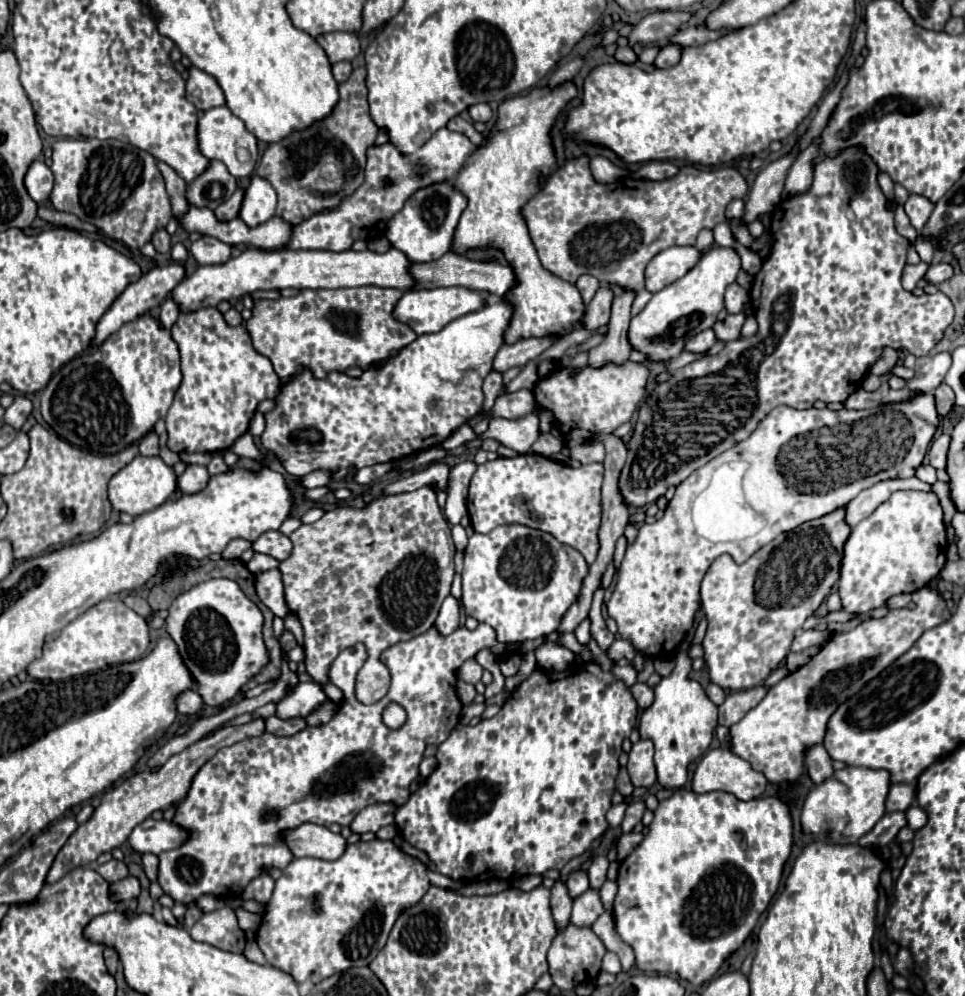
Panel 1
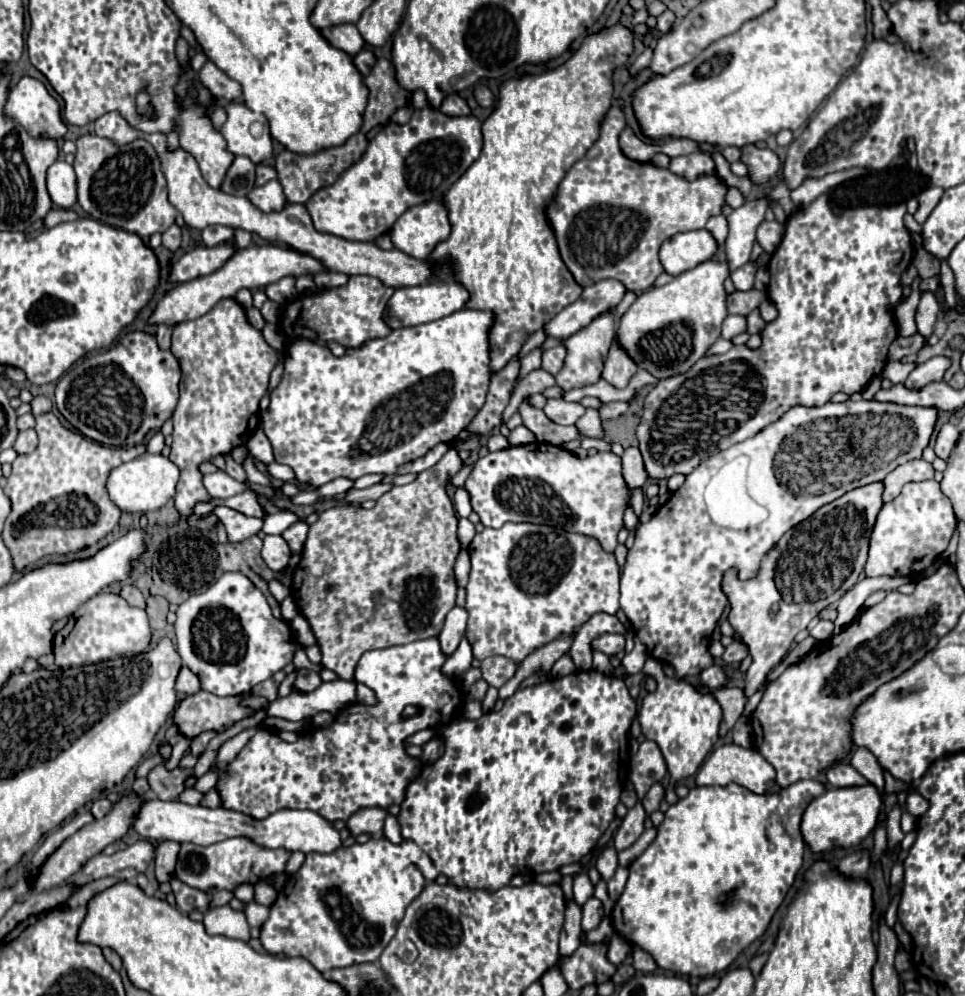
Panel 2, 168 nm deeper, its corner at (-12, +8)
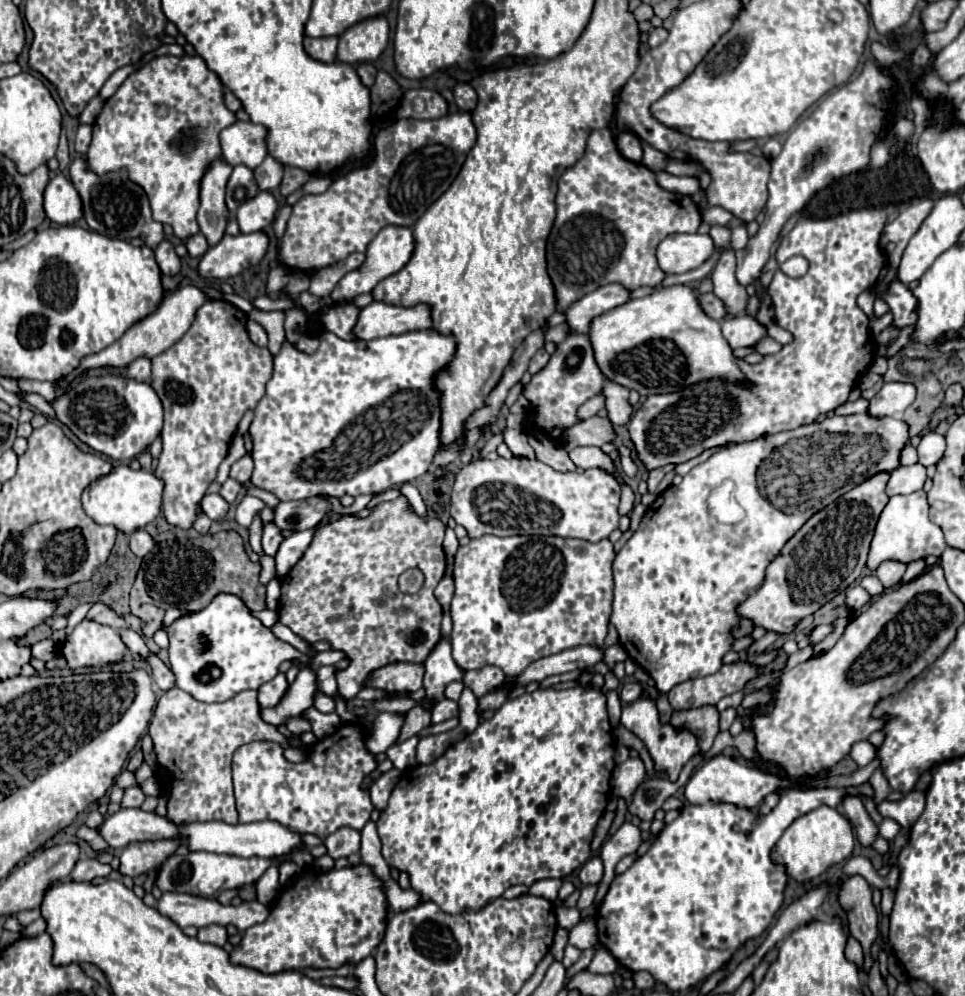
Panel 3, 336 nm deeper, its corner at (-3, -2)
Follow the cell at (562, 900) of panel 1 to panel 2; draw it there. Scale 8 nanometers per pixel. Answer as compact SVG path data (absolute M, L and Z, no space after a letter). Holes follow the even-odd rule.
M567 901L565 909L565 925L561 931L561 941L559 941L559 953L561 955L571 955L581 941L583 929L581 929L581 907L575 901Z

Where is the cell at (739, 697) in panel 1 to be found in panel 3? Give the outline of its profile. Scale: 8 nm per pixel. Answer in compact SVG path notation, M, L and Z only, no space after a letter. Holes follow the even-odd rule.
M712 705L690 711L674 711L670 725L674 729L688 729L690 733L694 733L700 751L706 753L712 747L714 737L718 735L718 711Z

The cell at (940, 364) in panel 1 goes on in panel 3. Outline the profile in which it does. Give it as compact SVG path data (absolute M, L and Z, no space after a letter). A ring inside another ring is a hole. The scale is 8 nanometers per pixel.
M884 383L882 389L870 399L868 415L894 417L900 415L914 401L914 387L910 383Z

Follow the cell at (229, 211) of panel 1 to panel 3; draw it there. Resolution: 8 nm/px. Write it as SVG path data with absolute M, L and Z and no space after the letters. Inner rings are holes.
M266 157L262 161L262 165L258 165L254 169L254 175L256 175L256 181L258 181L258 187L262 191L268 191L268 189L276 189L282 181L282 175L284 175L284 165L280 161L276 161L274 157Z

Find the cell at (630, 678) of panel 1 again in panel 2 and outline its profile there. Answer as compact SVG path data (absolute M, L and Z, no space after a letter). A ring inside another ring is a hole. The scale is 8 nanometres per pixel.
M634 635L635 645L631 653L627 653L623 659L621 659L621 665L625 667L625 671L629 675L633 673L639 673L647 661L647 651L645 651L645 645L639 641L638 637Z

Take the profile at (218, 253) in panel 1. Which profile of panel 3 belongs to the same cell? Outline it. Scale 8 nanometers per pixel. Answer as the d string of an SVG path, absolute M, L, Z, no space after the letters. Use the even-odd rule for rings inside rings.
M196 233L192 237L186 239L186 249L190 253L190 257L202 257L208 249L208 243L206 243L206 237L202 233Z

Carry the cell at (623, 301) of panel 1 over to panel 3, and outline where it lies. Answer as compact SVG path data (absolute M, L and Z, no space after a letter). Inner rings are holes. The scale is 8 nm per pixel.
M604 383L602 393L606 395L606 409L608 409L608 417L614 425L626 425L632 417L632 405L628 403L628 389L626 387L618 387L618 383Z

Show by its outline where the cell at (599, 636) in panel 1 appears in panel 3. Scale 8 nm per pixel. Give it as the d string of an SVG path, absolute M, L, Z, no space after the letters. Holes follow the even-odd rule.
M498 457L496 461L474 459L460 469L452 487L450 515L468 531L470 539L486 533L498 537L530 533L576 537L596 543L618 527L618 503L618 481L600 469L558 473L538 459Z

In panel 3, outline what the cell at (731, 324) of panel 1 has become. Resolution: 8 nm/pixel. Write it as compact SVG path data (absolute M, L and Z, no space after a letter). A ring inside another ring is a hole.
M714 293L698 295L698 303L700 303L702 311L704 311L708 317L712 317L712 319L716 319L716 321L720 321L720 319L726 317L726 311L722 311L722 301L720 301Z

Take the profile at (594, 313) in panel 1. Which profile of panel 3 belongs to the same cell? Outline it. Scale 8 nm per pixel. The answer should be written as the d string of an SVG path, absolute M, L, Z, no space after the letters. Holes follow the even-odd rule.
M570 335L566 341L558 343L554 355L546 363L542 371L532 375L530 383L524 385L522 395L530 403L528 413L528 433L542 433L556 443L562 443L562 433L572 425L580 423L576 411L578 407L602 391L604 375L598 371L594 363L594 353L590 351L588 335Z

